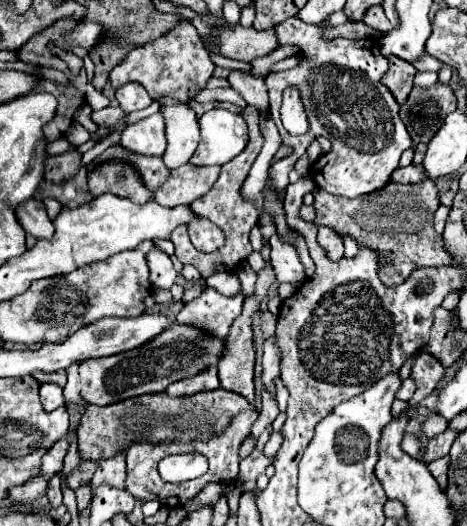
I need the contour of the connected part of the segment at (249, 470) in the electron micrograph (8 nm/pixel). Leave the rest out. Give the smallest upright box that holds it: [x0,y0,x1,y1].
[235,450,273,489]

